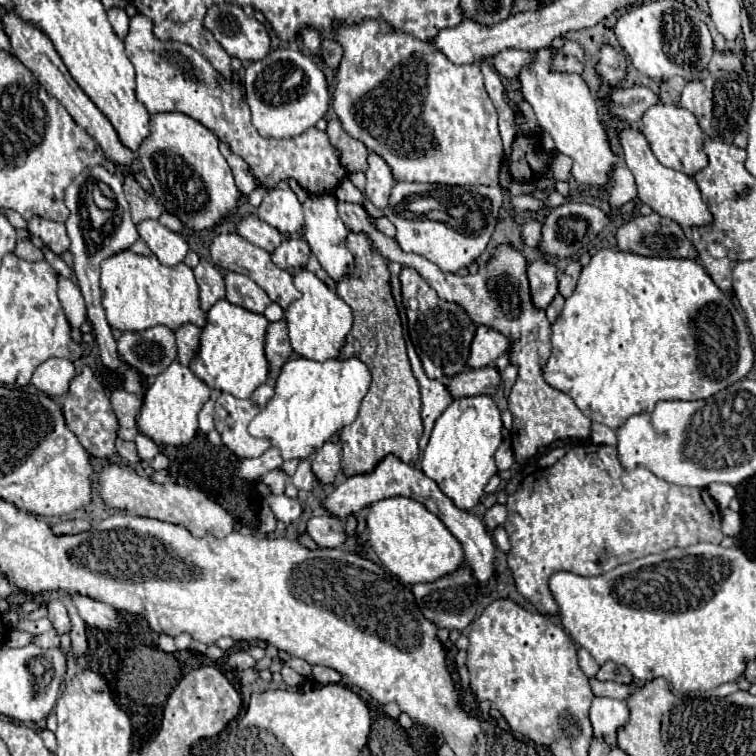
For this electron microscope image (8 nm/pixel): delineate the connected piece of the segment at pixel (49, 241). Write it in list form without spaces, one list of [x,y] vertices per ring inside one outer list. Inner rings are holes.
[[[36,216],[28,220],[28,232],[40,238],[54,254],[62,254],[70,246],[66,226],[62,222],[52,222],[52,220]]]

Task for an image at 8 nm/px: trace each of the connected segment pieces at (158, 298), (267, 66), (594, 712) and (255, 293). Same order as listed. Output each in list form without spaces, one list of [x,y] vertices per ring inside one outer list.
[[[122,250],[102,260],[102,308],[112,328],[124,332],[142,332],[146,328],[164,324],[172,330],[192,322],[196,326],[206,324],[206,314],[200,310],[198,284],[192,270],[186,264],[164,266],[154,254],[140,256],[132,250]]]
[[[274,50],[266,58],[252,62],[244,74],[244,90],[246,90],[246,104],[252,112],[252,124],[264,138],[294,138],[308,128],[312,128],[320,118],[324,118],[328,110],[328,84],[322,70],[316,62],[304,56],[300,50]]]
[[[594,698],[590,708],[590,720],[594,726],[594,736],[604,738],[612,748],[616,746],[616,732],[628,722],[628,706],[614,698]]]
[[[226,272],[224,280],[226,280],[226,300],[228,302],[242,306],[256,314],[262,314],[272,304],[268,294],[248,276]]]

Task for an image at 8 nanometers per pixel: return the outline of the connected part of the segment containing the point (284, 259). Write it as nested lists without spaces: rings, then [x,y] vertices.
[[[286,238],[278,248],[274,248],[272,262],[282,268],[282,270],[294,270],[294,268],[302,268],[308,262],[308,254],[310,254],[310,246],[306,240],[302,238]]]

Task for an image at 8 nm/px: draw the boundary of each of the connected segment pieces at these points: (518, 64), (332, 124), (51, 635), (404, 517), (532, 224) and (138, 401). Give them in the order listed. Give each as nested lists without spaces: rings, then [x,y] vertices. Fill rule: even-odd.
[[[502,50],[494,56],[494,68],[508,80],[518,80],[518,74],[534,62],[534,54],[528,50]]]
[[[332,118],[328,120],[328,126],[326,126],[326,134],[332,142],[332,146],[338,150],[338,160],[340,160],[340,166],[344,166],[348,172],[364,172],[368,162],[366,162],[366,156],[368,156],[368,148],[350,138],[342,126],[340,126],[340,120],[338,118]]]
[[[52,628],[50,632],[36,636],[32,642],[34,642],[36,646],[42,646],[42,648],[56,648],[56,646],[60,644],[60,636],[58,636],[58,632]]]
[[[392,496],[368,506],[366,514],[368,544],[382,560],[382,564],[406,584],[434,582],[454,572],[462,560],[464,550],[450,534],[438,516],[426,510],[420,502],[406,496]]]
[[[530,220],[530,222],[526,222],[524,228],[522,228],[522,238],[524,238],[524,242],[534,248],[534,246],[542,240],[540,230],[542,230],[542,222],[540,222],[540,220]]]
[[[114,388],[110,394],[110,404],[112,404],[112,410],[116,412],[116,420],[118,420],[118,438],[134,440],[138,434],[136,416],[142,408],[142,398],[128,394],[122,388]]]

